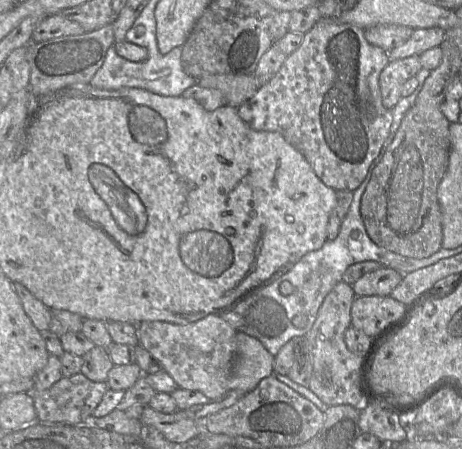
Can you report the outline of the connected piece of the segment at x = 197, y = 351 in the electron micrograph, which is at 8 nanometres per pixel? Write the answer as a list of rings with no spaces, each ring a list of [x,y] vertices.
[[[209,314],[190,324],[145,321],[136,325],[138,345],[162,365],[178,388],[199,391],[210,400],[227,391],[227,380],[236,357],[236,333],[219,314]]]

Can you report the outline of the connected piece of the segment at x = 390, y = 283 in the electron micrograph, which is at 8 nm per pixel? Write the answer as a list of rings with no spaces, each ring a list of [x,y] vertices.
[[[381,267],[364,274],[351,286],[356,296],[389,296],[401,279],[394,269]]]

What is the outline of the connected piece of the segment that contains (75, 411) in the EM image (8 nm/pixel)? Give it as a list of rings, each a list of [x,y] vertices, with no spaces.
[[[82,373],[62,377],[57,383],[44,391],[32,392],[36,417],[42,423],[83,425],[92,420],[92,414],[108,391],[106,382],[94,382]]]

